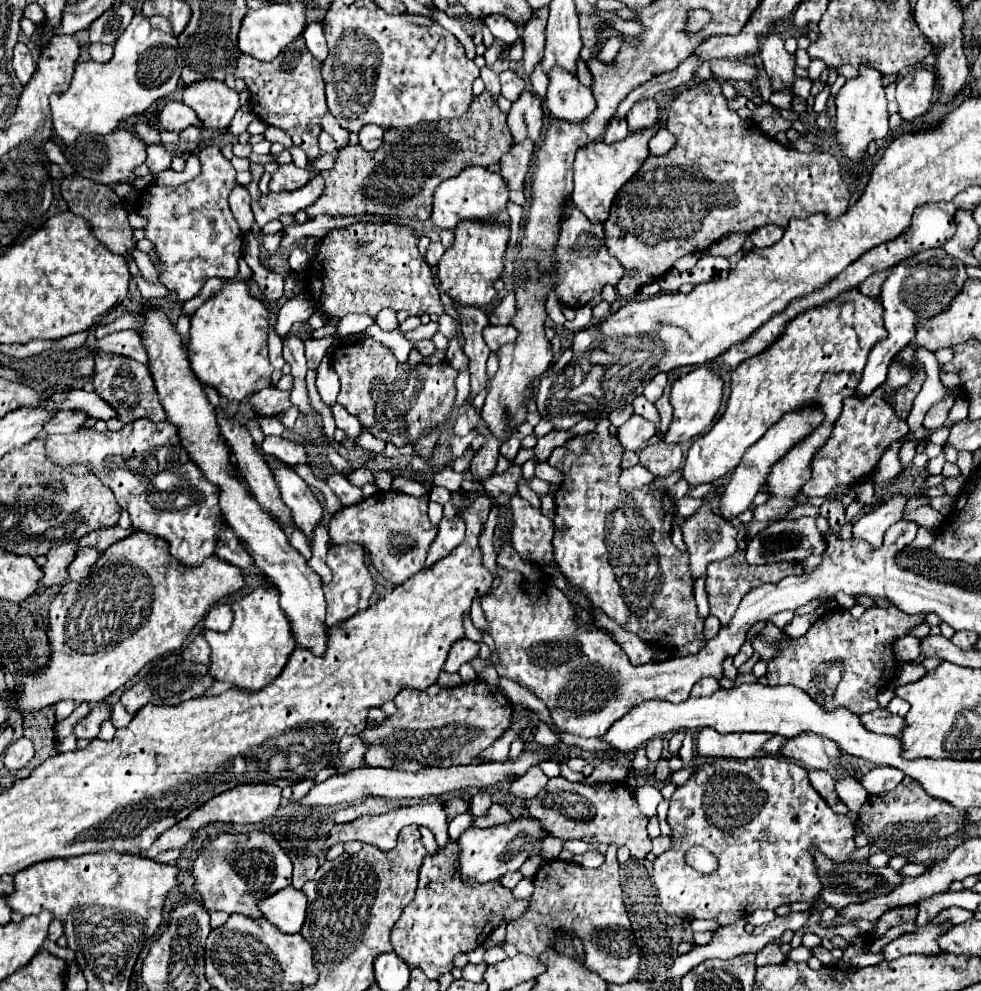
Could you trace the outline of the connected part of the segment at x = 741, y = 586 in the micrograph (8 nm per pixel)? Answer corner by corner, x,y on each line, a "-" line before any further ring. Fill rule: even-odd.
732,556
722,562
722,566
720,562
712,562
706,574
710,614
714,614
722,622
722,626
726,626
734,618
742,596
746,596
750,588
762,584
758,580
760,578
756,576
756,570
750,572
742,558

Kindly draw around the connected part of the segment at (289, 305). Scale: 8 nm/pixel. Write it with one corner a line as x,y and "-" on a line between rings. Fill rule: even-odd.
301,293
288,300
279,312
275,325
276,333
281,337
287,335
293,323
309,319
314,312
314,307
315,301
308,293

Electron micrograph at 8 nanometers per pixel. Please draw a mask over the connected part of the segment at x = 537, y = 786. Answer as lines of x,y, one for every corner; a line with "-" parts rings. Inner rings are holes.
534,766
534,768
530,768
530,772
526,772
524,776
516,778
512,782
510,794
516,798
522,798
522,800
532,800
534,796
538,796
538,792
544,790
546,782
548,782
546,774
538,766

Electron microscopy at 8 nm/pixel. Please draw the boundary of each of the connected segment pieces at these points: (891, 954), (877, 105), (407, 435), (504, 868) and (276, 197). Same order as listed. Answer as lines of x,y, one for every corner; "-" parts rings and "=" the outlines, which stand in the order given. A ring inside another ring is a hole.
950,922
942,924
926,924
912,934
902,934
890,944
884,946
884,958
894,960
902,954
922,954
922,956
940,956
942,950
938,948
938,938
952,928
=
868,64
858,66
858,76
846,80
836,96
836,138
842,154
850,160
860,160
872,140
884,138
888,134
888,100
884,92
884,74
=
364,338
360,342
356,342
356,340
340,342
332,354
332,366
338,372
340,382
342,382
342,388
338,394
338,404
344,406
350,414
358,416
368,432
372,432
376,438
380,438
388,444
396,444
396,446
406,446
412,442
414,452
420,458
424,458
424,460
434,458
434,448
436,448
438,436
442,432
446,432
448,422
456,418
456,408
454,408
456,382
454,380
456,380
458,372
448,362
416,364
416,366
402,364
392,356
390,350
386,350
386,346
382,346
374,338
=
524,814
524,816
516,816
514,820
506,822
506,824
498,824
486,830
480,828
468,828
460,838
458,844
462,848
460,852
460,874
462,880
466,882
490,882
496,880
500,876
504,876
506,872
518,870
530,856
540,852
540,840
546,836
544,826
=
318,174
314,176
304,188
298,188
294,192
280,192
280,194
268,194
260,200
252,200
252,212
260,226
264,226
270,220
280,218
282,214
296,214
298,210
308,208
314,204
322,192
324,192
324,178

